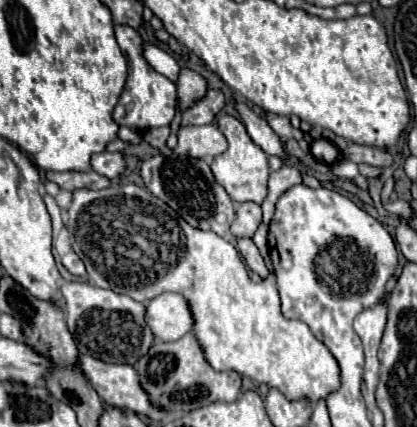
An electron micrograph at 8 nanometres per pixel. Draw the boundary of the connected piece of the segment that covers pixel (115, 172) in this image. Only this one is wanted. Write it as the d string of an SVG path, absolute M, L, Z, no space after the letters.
M108 151L94 153L90 157L90 167L104 177L116 179L124 171L124 157L120 153L108 153Z

